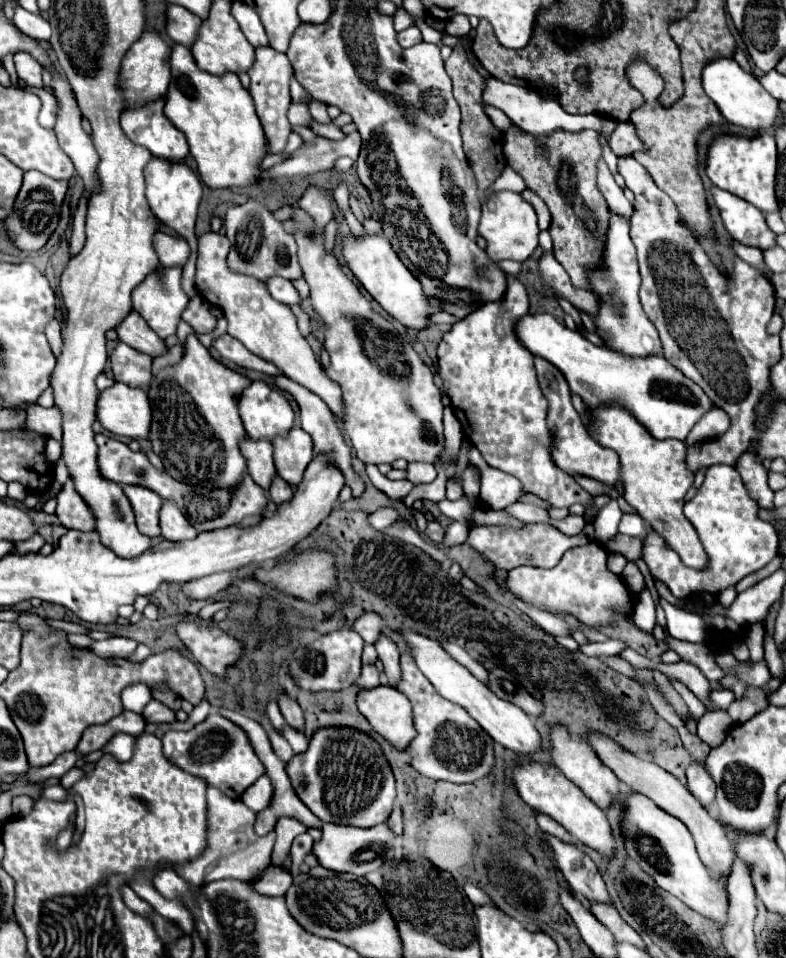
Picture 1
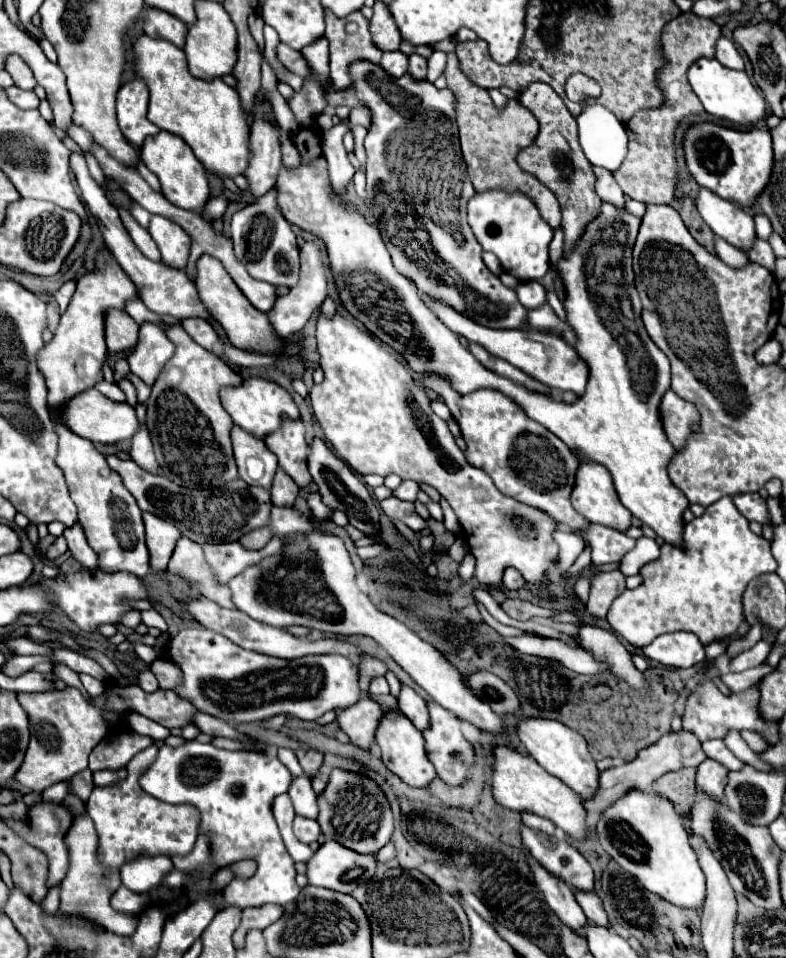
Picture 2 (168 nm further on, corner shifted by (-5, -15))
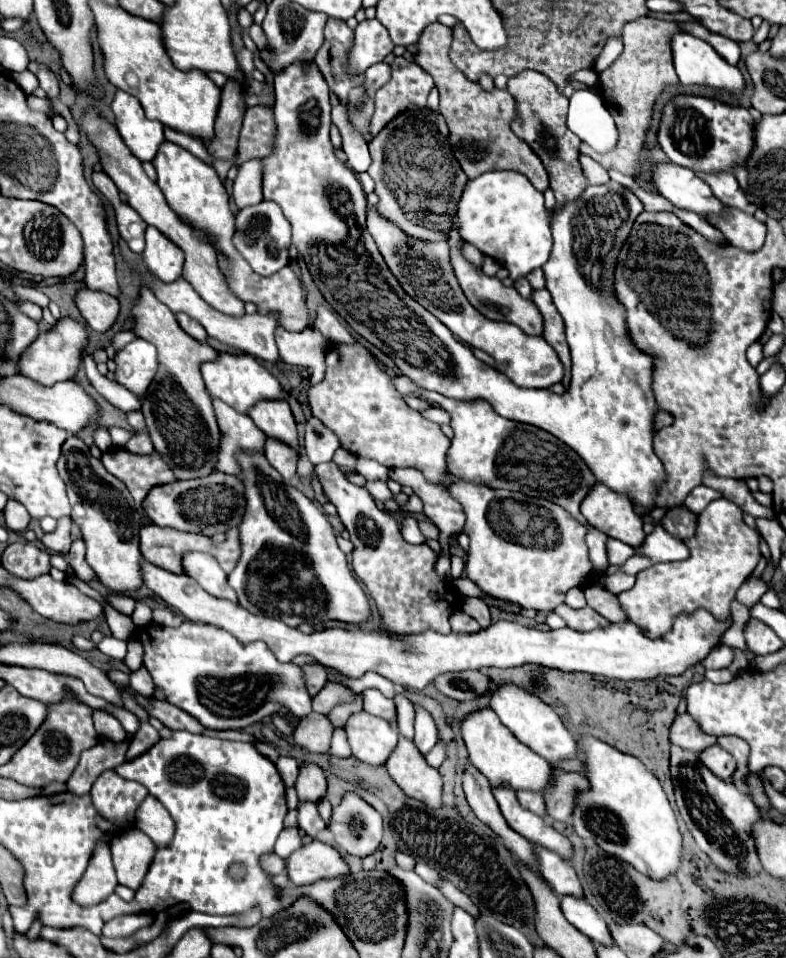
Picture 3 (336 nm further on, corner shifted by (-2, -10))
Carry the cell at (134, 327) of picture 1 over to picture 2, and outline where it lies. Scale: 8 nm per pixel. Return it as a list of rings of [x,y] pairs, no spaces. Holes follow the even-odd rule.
[[[108,309],[104,315],[104,333],[106,333],[108,351],[120,353],[136,345],[138,325],[126,311]]]

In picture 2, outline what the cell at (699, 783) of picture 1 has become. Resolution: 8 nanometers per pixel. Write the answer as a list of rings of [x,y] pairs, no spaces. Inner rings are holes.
[[[706,759],[704,763],[700,763],[696,773],[696,785],[700,791],[704,789],[714,799],[722,799],[726,783],[728,783],[728,769],[722,763],[712,759]]]

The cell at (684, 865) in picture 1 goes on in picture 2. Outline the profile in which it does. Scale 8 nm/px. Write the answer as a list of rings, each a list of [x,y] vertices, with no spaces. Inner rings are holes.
[[[630,789],[628,795],[604,809],[596,825],[596,839],[622,869],[642,883],[644,889],[680,907],[698,909],[704,905],[704,873],[688,843],[688,833],[680,823],[680,815],[664,795]]]

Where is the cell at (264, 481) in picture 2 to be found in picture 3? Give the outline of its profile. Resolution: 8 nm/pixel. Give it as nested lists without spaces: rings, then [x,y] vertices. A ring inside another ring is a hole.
[[[213,398],[215,416],[221,428],[221,452],[217,470],[233,476],[241,476],[241,466],[235,458],[237,450],[243,450],[247,454],[263,452],[267,436],[253,424],[253,420],[245,414],[237,414],[231,406],[225,406],[225,402]]]

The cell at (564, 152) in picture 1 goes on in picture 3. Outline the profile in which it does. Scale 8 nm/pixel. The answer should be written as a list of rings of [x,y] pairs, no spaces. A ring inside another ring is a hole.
[[[523,70],[521,74],[509,78],[507,90],[517,100],[517,112],[519,112],[517,120],[511,124],[511,130],[515,132],[515,136],[519,136],[523,142],[527,142],[531,146],[531,150],[541,158],[541,162],[543,162],[543,166],[545,166],[545,170],[549,174],[551,190],[555,192],[557,204],[565,206],[565,202],[573,202],[573,198],[579,198],[583,194],[587,182],[583,178],[583,170],[581,170],[581,164],[579,164],[579,144],[581,144],[581,140],[573,132],[569,132],[567,124],[565,124],[567,98],[557,92],[555,84],[545,74],[535,72],[535,70]]]

